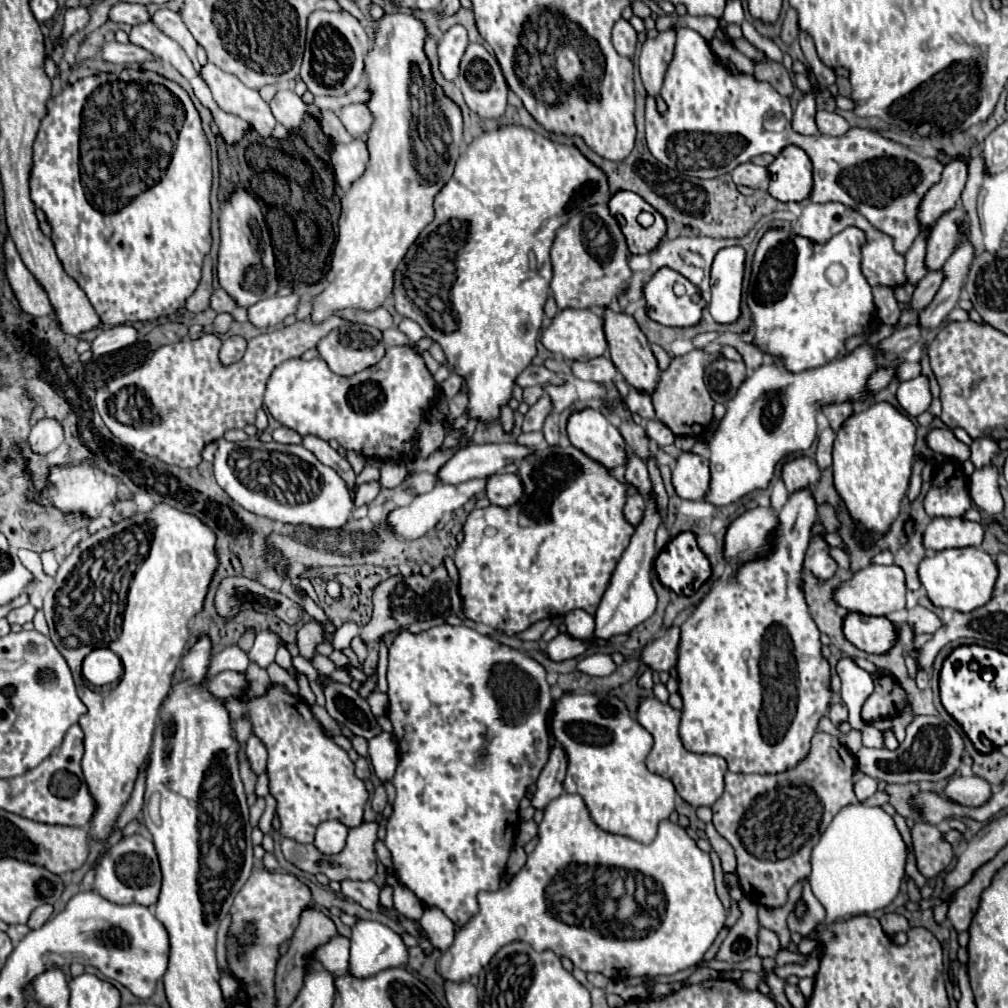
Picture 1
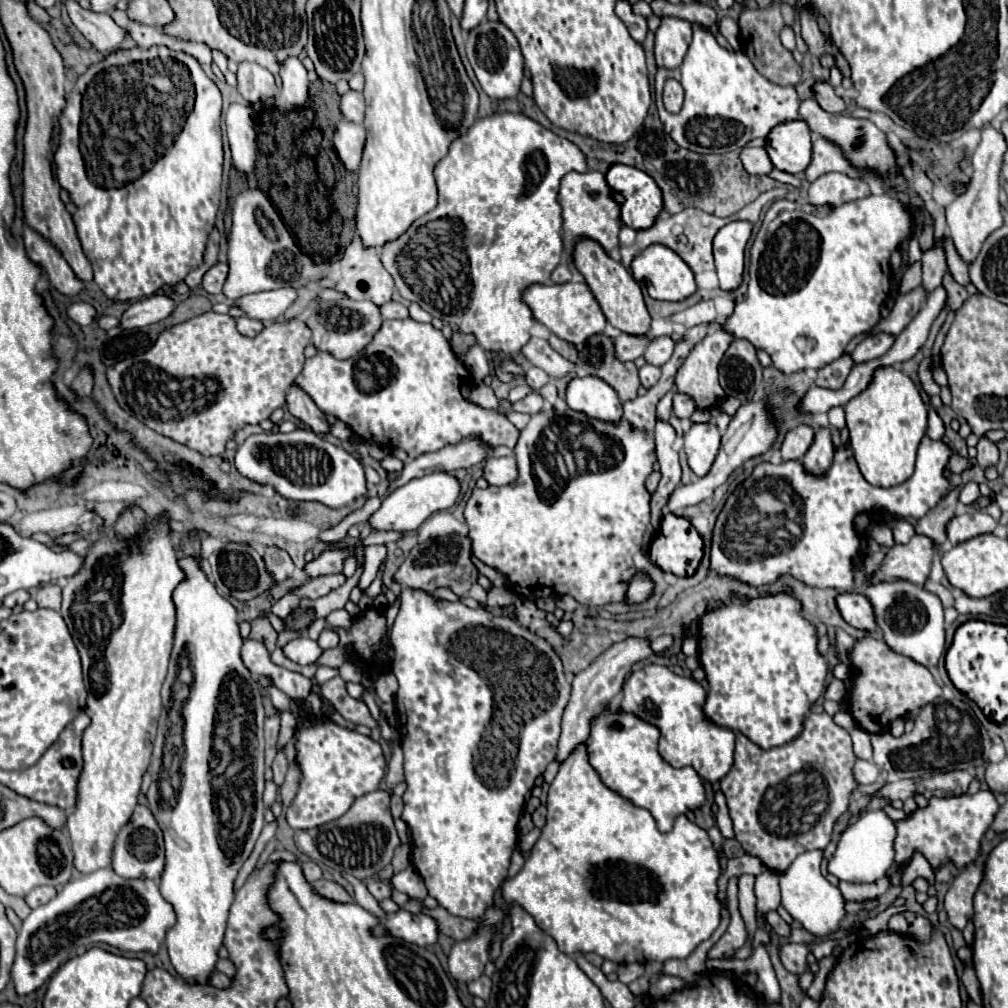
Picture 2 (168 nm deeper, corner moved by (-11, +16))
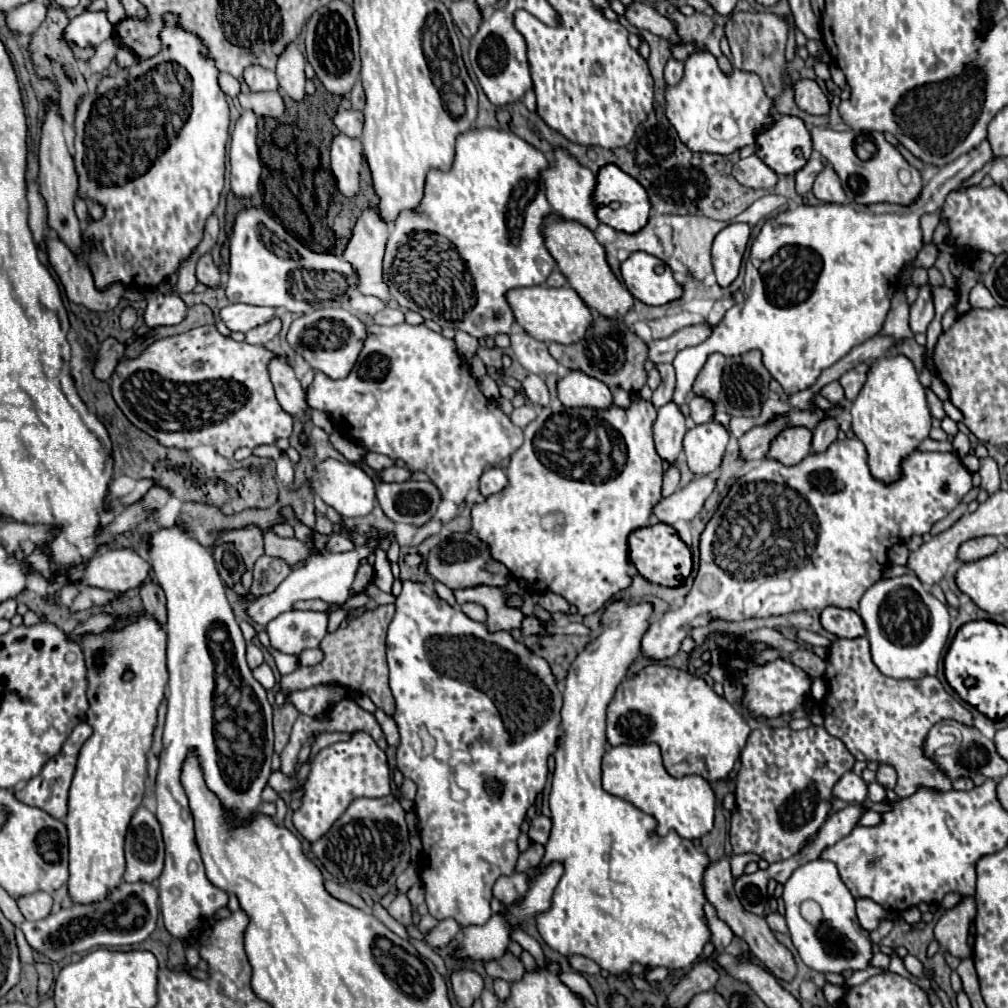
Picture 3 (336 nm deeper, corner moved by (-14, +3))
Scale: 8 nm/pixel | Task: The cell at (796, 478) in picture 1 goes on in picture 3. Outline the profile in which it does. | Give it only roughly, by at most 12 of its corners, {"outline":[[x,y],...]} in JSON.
{"outline":[[787,427],[769,445],[769,457],[797,465],[811,453],[811,431]]}

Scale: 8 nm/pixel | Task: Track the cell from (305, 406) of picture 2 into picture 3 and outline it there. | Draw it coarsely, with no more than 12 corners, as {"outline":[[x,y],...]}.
{"outline":[[285,355],[271,359],[269,377],[287,413],[303,417],[305,391]]}

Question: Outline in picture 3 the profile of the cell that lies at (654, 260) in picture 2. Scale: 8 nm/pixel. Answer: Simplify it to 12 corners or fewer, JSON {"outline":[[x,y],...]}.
{"outline":[[649,253],[621,263],[629,293],[647,305],[681,297],[671,269]]}

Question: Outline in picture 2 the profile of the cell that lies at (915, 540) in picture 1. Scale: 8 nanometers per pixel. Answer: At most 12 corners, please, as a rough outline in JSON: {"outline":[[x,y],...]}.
{"outline":[[954,490],[914,524],[942,554],[946,522],[956,514]]}

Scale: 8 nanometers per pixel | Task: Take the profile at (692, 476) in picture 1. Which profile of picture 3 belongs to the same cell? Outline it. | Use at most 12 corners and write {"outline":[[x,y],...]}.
{"outline":[[717,421],[683,439],[689,469],[717,471],[729,431]]}

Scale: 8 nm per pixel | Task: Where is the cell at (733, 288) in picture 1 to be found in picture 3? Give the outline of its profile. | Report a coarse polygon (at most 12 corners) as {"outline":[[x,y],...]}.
{"outline":[[747,223],[717,233],[711,255],[717,283],[737,277],[747,241]]}

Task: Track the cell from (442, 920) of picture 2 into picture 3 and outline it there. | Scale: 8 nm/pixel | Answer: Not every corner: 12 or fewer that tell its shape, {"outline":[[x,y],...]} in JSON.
{"outline":[[505,953],[503,959],[485,963],[493,979],[519,981],[525,967],[517,957]]}

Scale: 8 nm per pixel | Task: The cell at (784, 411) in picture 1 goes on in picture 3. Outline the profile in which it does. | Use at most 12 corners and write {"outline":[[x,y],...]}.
{"outline":[[713,479],[691,481],[655,505],[661,523],[689,521],[711,495]]}

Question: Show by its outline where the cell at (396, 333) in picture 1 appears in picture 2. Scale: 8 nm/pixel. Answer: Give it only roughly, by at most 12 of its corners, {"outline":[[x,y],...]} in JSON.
{"outline":[[398,302],[380,306],[382,318],[404,320],[408,308]]}

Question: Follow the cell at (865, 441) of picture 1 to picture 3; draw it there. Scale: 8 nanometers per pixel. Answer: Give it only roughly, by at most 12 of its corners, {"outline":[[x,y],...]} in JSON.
{"outline":[[911,359],[871,361],[851,405],[873,477],[931,431],[925,387]]}

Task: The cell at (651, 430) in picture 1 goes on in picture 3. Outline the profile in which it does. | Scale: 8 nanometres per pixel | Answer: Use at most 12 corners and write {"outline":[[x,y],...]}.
{"outline":[[699,395],[689,397],[695,423],[715,415],[715,403]]}

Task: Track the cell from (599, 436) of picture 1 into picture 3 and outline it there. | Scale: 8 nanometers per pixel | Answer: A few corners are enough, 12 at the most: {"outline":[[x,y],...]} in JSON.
{"outline":[[583,371],[557,381],[565,407],[611,405],[611,389]]}

